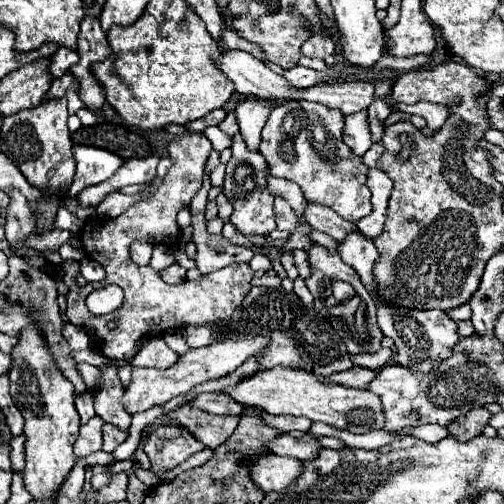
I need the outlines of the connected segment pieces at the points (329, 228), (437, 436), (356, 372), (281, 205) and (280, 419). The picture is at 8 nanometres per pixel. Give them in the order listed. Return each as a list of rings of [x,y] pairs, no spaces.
[[[307,204],[307,222],[319,230],[329,234],[337,244],[341,244],[345,240],[347,234],[357,232],[357,226],[345,218],[341,218],[337,212],[325,208],[325,206],[317,206],[317,204]]]
[[[427,424],[427,426],[417,426],[411,430],[413,436],[421,438],[421,440],[427,440],[427,442],[439,442],[441,438],[445,438],[449,432],[447,428],[441,428],[437,424]]]
[[[353,366],[347,372],[341,374],[333,374],[329,378],[325,378],[327,382],[337,382],[343,386],[351,386],[351,388],[367,388],[369,382],[377,376],[377,368],[367,368],[367,366]]]
[[[275,196],[275,216],[277,216],[277,228],[279,230],[291,232],[293,226],[297,224],[295,214],[293,214],[293,208],[281,196]]]
[[[261,416],[269,426],[281,430],[281,432],[293,432],[293,430],[301,430],[301,432],[309,432],[311,428],[311,420],[309,418],[295,418],[295,416]]]

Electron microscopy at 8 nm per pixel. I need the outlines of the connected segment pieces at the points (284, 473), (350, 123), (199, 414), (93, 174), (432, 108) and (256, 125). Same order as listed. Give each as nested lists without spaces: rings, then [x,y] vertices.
[[[267,454],[253,460],[251,466],[251,478],[253,482],[265,492],[281,492],[293,482],[297,482],[297,476],[303,472],[303,462],[297,458],[283,458],[275,454]]]
[[[367,110],[353,112],[345,116],[345,130],[343,130],[345,144],[359,156],[363,156],[371,146],[371,128],[367,120]]]
[[[189,404],[169,412],[167,418],[169,422],[187,428],[207,448],[217,448],[219,444],[223,444],[237,430],[239,424],[239,416],[217,416]]]
[[[75,146],[73,156],[77,162],[77,172],[69,190],[71,196],[76,196],[87,186],[111,178],[123,164],[123,158],[119,158],[117,154],[95,146]]]
[[[389,100],[391,108],[399,108],[405,114],[415,114],[415,116],[423,116],[427,126],[431,130],[439,130],[445,122],[445,118],[449,116],[447,108],[443,104],[431,104],[431,102],[417,102],[417,104],[397,104],[393,100]]]
[[[247,98],[247,100],[239,102],[235,112],[237,112],[239,130],[241,130],[247,146],[251,150],[257,150],[259,142],[261,142],[261,128],[267,122],[267,116],[269,116],[271,108],[267,106],[265,100]]]

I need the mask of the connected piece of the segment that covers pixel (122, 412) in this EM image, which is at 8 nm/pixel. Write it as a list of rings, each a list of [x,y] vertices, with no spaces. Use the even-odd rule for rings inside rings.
[[[111,362],[101,366],[101,370],[105,370],[105,390],[101,390],[101,394],[95,394],[95,412],[105,422],[121,430],[129,430],[131,414],[125,410],[121,400],[125,394],[125,388],[119,382],[117,366]]]

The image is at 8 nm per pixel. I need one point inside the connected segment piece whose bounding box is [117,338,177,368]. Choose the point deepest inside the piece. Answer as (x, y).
(155, 353)

